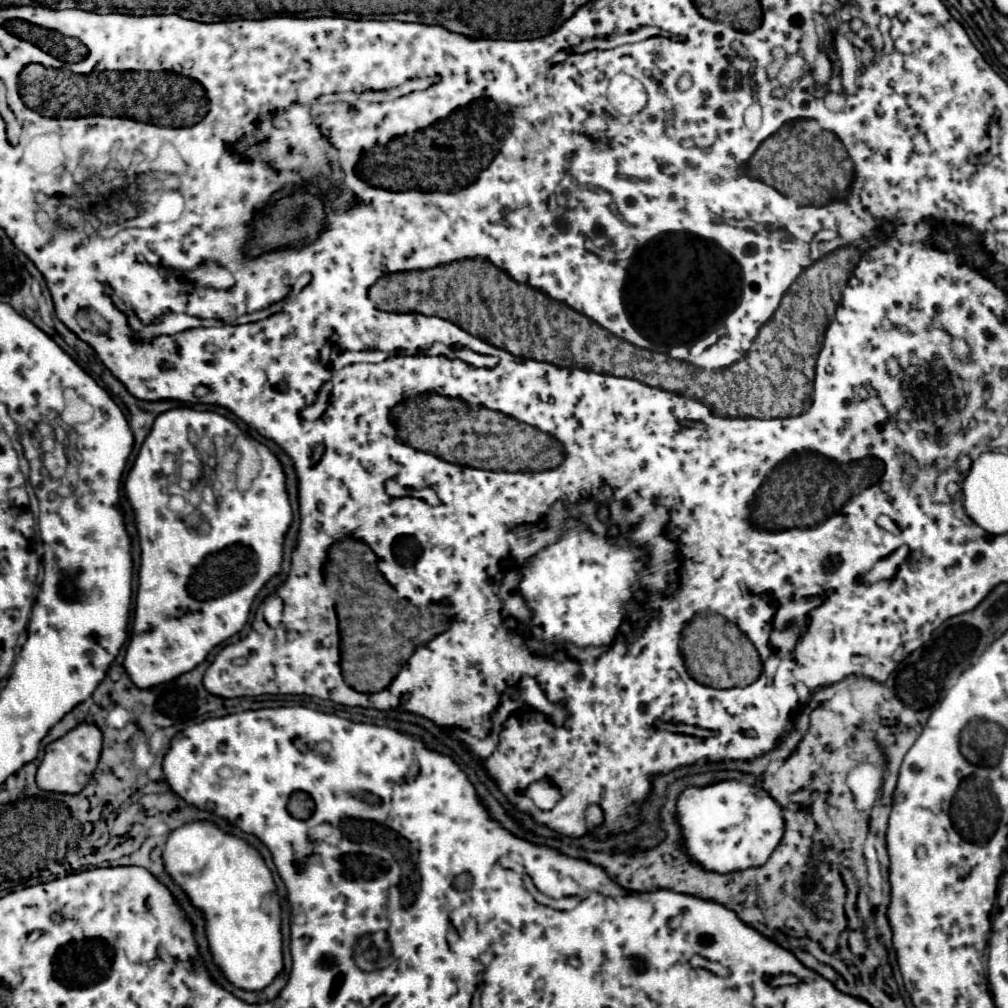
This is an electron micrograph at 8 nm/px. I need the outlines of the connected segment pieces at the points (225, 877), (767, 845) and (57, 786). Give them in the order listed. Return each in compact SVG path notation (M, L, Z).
M195 821L169 835L163 861L175 883L205 915L209 947L225 977L247 991L261 991L271 985L283 969L281 905L261 853L211 821Z
M717 781L705 787L687 787L677 797L677 821L683 831L683 851L695 859L705 871L731 873L745 871L747 867L761 867L771 857L771 851L783 839L783 811L779 803L761 787L747 785L743 781Z
M79 723L75 729L65 733L63 737L55 739L45 747L45 757L37 769L37 785L43 791L55 793L79 793L85 783L91 779L99 755L103 749L103 733L95 723Z

